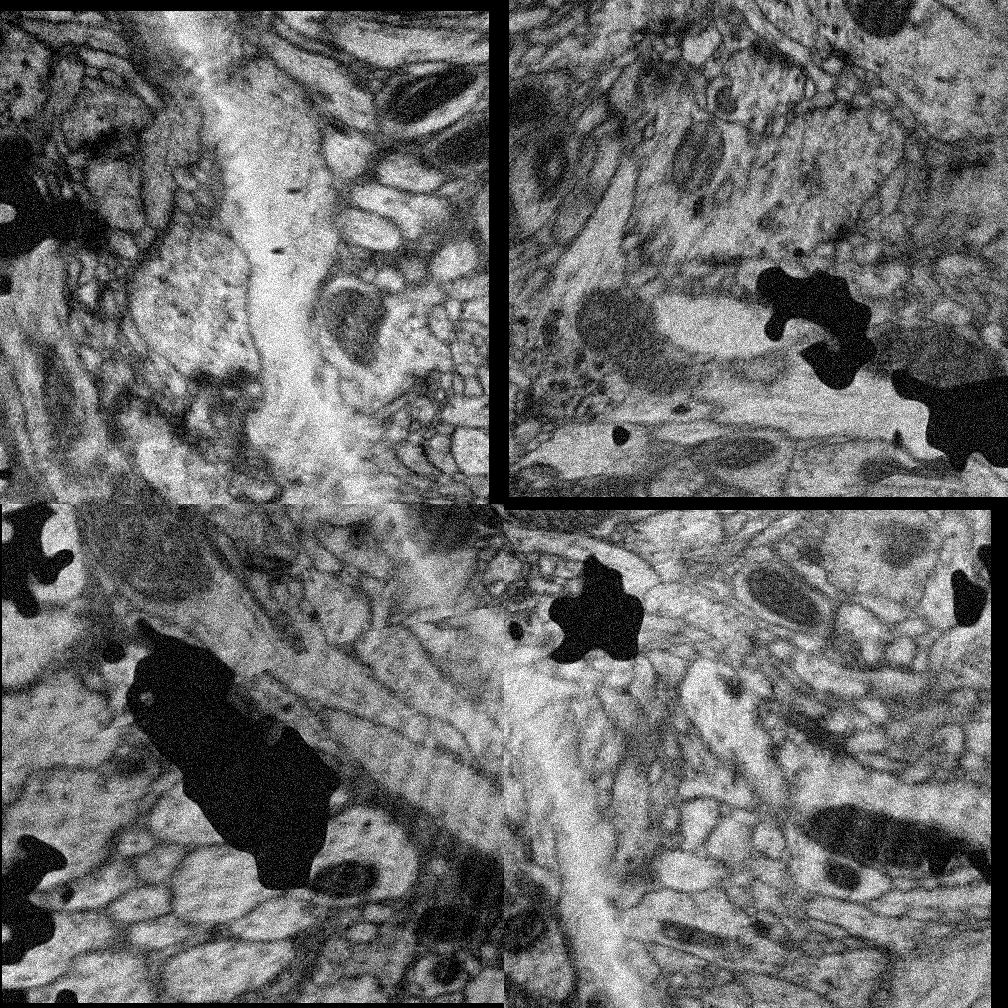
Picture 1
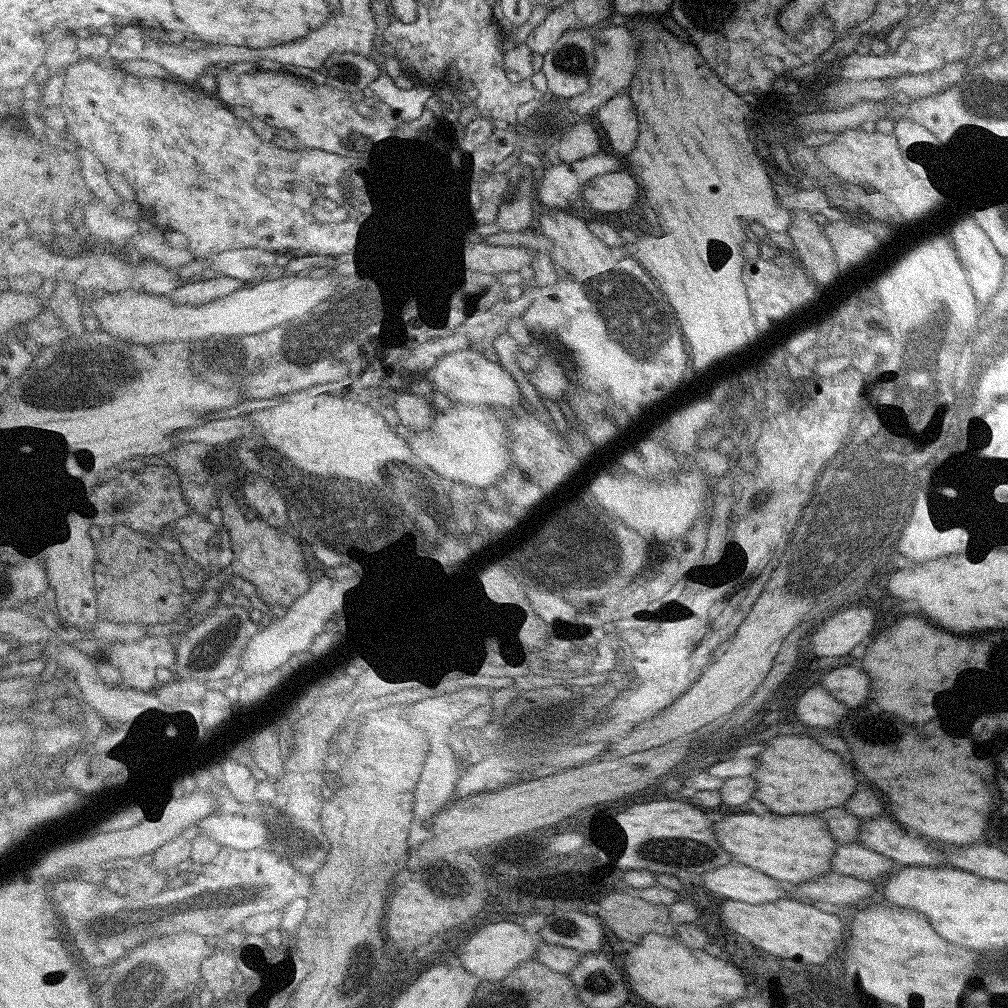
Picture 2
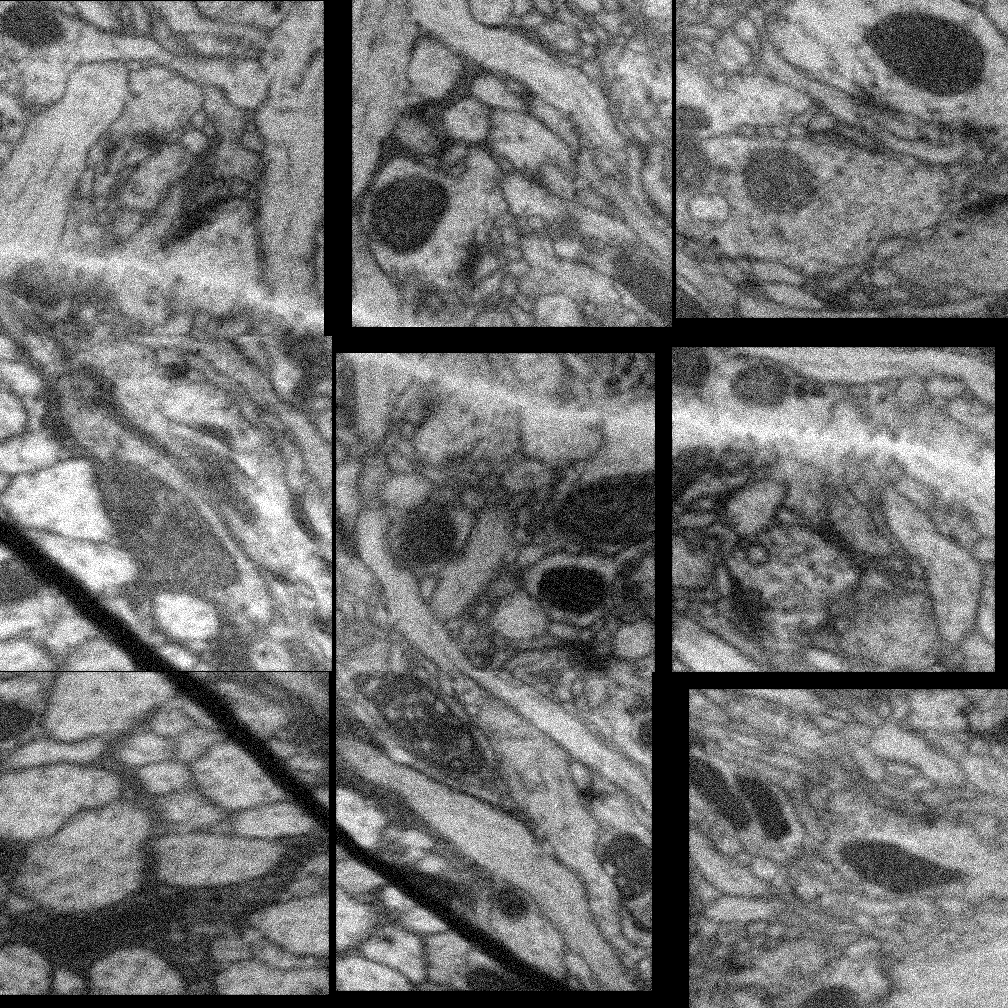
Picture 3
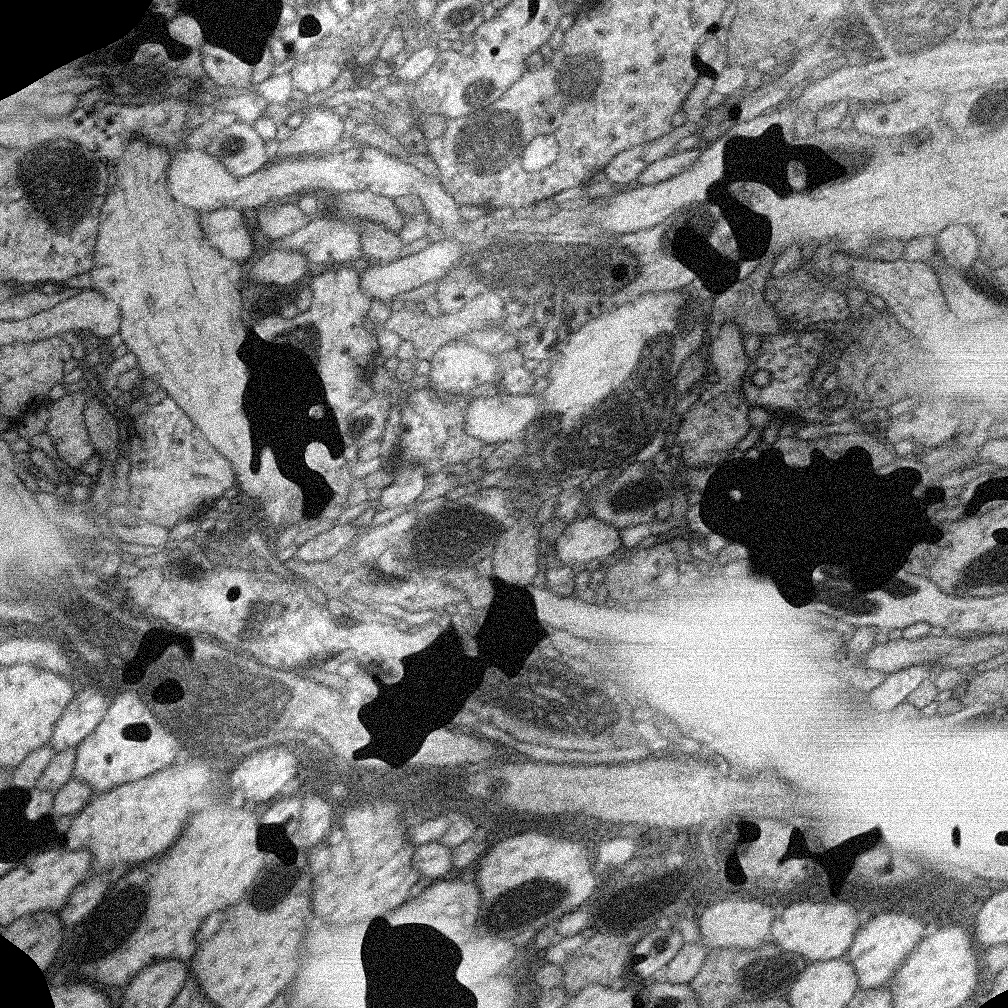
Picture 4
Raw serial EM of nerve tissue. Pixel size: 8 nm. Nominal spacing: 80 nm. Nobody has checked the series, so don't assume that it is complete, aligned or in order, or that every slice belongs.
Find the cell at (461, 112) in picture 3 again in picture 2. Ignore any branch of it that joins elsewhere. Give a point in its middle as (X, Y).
(610, 194)

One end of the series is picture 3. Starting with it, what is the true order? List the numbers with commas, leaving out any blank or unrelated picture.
3, 4, 2, 1

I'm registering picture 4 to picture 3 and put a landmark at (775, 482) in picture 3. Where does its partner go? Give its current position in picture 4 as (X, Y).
(732, 313)

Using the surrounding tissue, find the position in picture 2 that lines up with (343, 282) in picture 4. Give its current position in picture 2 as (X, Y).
(557, 235)

